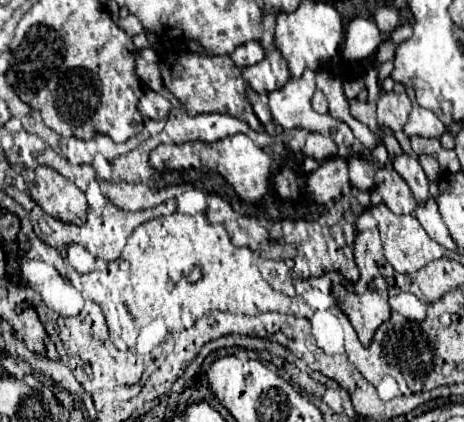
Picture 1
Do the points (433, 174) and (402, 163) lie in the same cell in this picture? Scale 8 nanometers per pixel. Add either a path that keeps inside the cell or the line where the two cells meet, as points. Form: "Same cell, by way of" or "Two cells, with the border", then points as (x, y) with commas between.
Two cells, with the border (417, 156), (419, 162), (421, 163), (421, 166), (423, 167), (423, 170), (425, 171), (425, 174), (427, 175), (427, 178), (430, 181)

